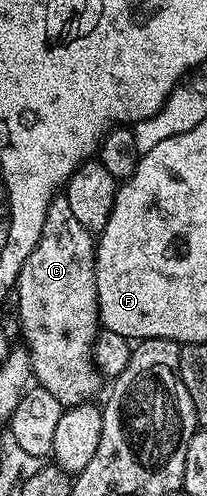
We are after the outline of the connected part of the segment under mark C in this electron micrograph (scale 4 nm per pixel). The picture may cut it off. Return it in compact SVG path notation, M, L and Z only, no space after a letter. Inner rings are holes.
M56 195L52 199L52 203L48 207L48 215L44 215L44 227L40 239L36 243L36 247L32 251L32 255L28 255L28 259L24 263L24 267L18 276L16 286L16 297L18 293L18 302L16 308L18 311L18 324L20 326L21 336L26 336L24 342L25 348L28 350L28 360L32 370L32 377L35 377L37 384L43 389L47 389L52 395L56 395L56 399L63 407L71 405L85 405L95 400L94 396L102 389L104 378L98 366L94 363L94 341L98 338L100 332L100 322L98 319L98 292L96 291L96 271L94 270L94 251L96 248L95 234L87 231L81 223L76 220L76 215L72 215L72 206L68 204L65 195Z

